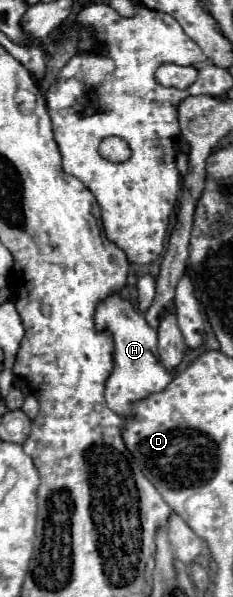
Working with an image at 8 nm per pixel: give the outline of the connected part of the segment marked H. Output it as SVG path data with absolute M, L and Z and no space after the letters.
M112 293L108 301L100 301L100 305L96 307L96 329L108 329L114 337L114 369L106 381L104 397L114 413L126 417L132 413L130 407L132 401L162 391L172 381L172 375L168 375L168 371L156 359L158 357L156 329L148 325L144 315L136 309L134 301L124 299L118 293Z

